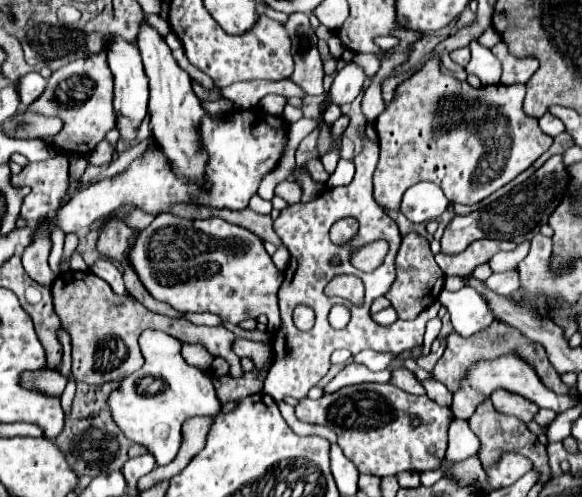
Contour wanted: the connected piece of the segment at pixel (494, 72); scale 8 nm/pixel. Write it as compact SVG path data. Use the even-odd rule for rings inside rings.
M477 41L469 45L471 49L471 61L465 65L465 71L469 75L477 75L481 85L497 85L501 77L501 63L491 55L489 49L481 47Z

